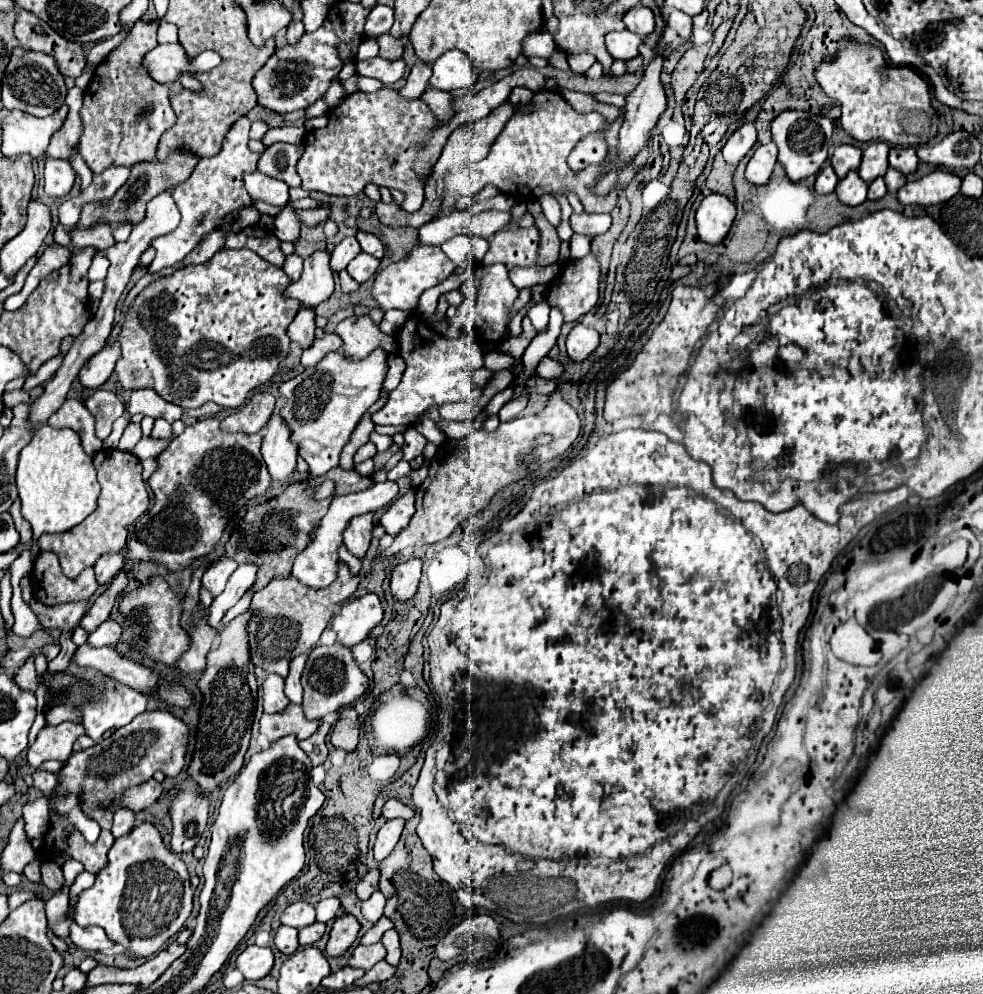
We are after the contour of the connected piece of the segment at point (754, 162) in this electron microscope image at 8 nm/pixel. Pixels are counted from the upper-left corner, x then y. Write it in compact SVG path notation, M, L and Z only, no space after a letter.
M774 143L760 145L746 165L746 179L754 185L764 185L768 183L774 165L776 165L776 145Z

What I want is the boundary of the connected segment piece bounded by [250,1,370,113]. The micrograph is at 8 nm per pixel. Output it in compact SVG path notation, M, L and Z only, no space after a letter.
M336 1L320 29L316 29L314 33L304 33L296 45L284 45L276 49L274 55L268 57L264 67L250 81L256 91L258 105L272 113L292 113L305 110L316 99L320 99L330 87L332 79L336 79L340 69L344 67L338 47L344 43L352 49L352 57L356 55L356 47L364 39L364 19L368 11L370 9L362 7L362 3Z

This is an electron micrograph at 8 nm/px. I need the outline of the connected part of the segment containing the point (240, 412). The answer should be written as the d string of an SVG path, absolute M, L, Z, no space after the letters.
M256 393L246 405L242 405L240 409L236 409L234 413L230 413L228 417L224 417L220 421L220 429L226 429L230 433L258 433L266 421L270 419L272 411L274 411L274 397L270 393Z

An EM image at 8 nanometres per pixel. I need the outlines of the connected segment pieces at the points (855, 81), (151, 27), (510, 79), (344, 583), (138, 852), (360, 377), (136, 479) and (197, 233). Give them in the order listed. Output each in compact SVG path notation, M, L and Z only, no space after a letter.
M848 41L834 61L826 61L818 67L816 79L822 87L822 91L828 97L834 97L840 101L842 107L842 127L856 139L856 141L886 141L892 145L902 147L920 147L930 143L932 137L938 133L938 115L930 105L930 93L928 83L910 67L892 67L882 57L882 51L866 45Z
M138 21L128 37L96 67L94 79L84 91L78 151L94 173L102 173L112 165L130 167L140 161L154 161L160 135L176 121L168 87L152 81L140 67L142 57L156 47L156 27L156 21Z
M524 67L504 77L502 81L482 89L476 95L456 97L456 115L444 127L436 127L436 117L424 101L406 101L398 91L382 87L374 93L352 93L344 97L342 105L330 113L330 123L324 129L314 129L304 137L304 155L300 157L296 171L302 179L302 189L320 191L326 195L350 197L362 193L364 185L374 183L378 187L398 189L406 197L400 205L410 213L423 204L424 183L438 161L442 147L450 133L464 125L490 115L500 103L504 103L514 87L526 87L532 93L544 89L544 75L534 67Z
M344 563L338 565L336 581L326 589L304 589L300 581L292 575L286 579L274 579L262 589L254 593L250 601L252 619L248 623L248 643L250 657L256 667L262 667L268 673L276 673L280 677L288 675L288 665L300 653L308 653L316 643L328 621L332 619L332 609L346 601L358 587L358 577L354 577Z
M142 823L114 841L108 865L100 869L94 885L78 897L74 921L102 927L108 939L122 945L132 959L150 957L184 927L192 911L192 895L184 861L162 843L154 825Z
M374 349L360 361L332 351L316 367L306 367L300 375L282 383L280 395L286 397L286 405L280 409L280 415L292 429L292 441L300 445L300 455L310 465L310 477L324 475L338 465L340 451L348 443L354 427L368 407L378 401L384 371L388 371L384 349Z
M102 449L94 455L94 467L98 483L102 485L96 511L68 533L40 535L38 539L40 551L54 551L68 577L76 577L82 569L92 567L100 555L120 551L126 545L130 525L148 509L148 491L142 481L142 465L138 457L118 449Z
M240 117L232 125L232 129L226 133L220 153L214 157L202 157L194 173L184 183L180 183L176 189L172 189L172 199L176 199L176 205L180 209L180 225L162 237L156 237L150 243L156 249L156 257L152 265L148 267L150 273L156 273L172 263L182 261L198 245L202 235L236 219L238 217L236 213L252 203L250 195L244 189L242 175L256 171L256 163L260 155L248 149L248 131L250 131L248 117Z

